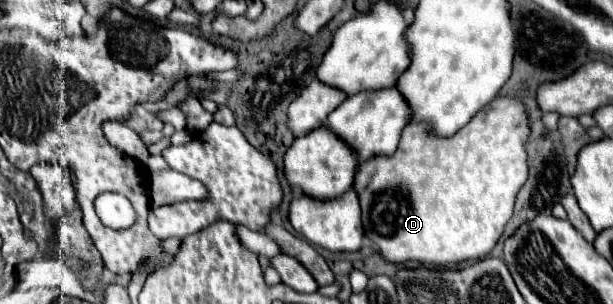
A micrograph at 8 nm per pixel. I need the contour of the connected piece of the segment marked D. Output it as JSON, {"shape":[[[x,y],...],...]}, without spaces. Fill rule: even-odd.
{"shape":[[[498,96],[494,98],[490,104],[486,104],[464,128],[460,128],[454,136],[450,138],[442,138],[430,132],[428,124],[420,124],[420,122],[412,122],[404,128],[398,150],[392,156],[376,156],[372,160],[366,160],[358,166],[356,170],[356,180],[354,180],[354,190],[360,198],[360,206],[362,206],[362,220],[364,220],[364,232],[368,236],[372,236],[372,242],[378,244],[380,254],[388,260],[388,262],[420,262],[420,264],[428,264],[428,266],[454,266],[458,262],[464,260],[478,260],[484,258],[486,254],[490,254],[490,250],[496,246],[498,238],[504,232],[506,222],[512,218],[514,212],[514,200],[516,194],[520,192],[520,188],[524,186],[524,180],[528,178],[528,154],[526,154],[526,142],[530,136],[530,122],[528,122],[528,110],[522,102],[514,100],[514,98],[506,98],[506,96]]]}

